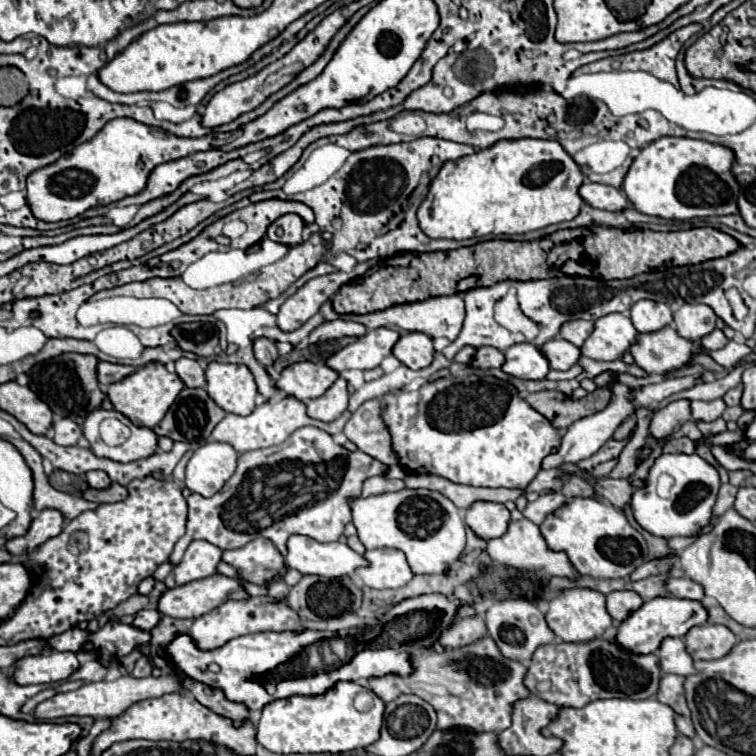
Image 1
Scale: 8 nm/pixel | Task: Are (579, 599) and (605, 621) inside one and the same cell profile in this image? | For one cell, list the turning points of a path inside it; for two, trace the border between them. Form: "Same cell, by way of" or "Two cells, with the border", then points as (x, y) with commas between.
Same cell, by way of (594, 621)

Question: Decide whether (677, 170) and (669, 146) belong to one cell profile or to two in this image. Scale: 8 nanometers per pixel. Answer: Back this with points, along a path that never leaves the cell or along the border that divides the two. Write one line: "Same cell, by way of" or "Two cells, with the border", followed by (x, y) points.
Same cell, by way of (665, 162)

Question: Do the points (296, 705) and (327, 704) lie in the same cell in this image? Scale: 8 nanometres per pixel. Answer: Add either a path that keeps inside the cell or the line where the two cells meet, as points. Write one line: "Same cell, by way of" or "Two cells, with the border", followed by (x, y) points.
Same cell, by way of (311, 703)

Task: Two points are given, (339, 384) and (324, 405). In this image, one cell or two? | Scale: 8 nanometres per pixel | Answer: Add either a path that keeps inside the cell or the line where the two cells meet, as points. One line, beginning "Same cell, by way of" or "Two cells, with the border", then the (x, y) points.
Same cell, by way of (329, 396)

